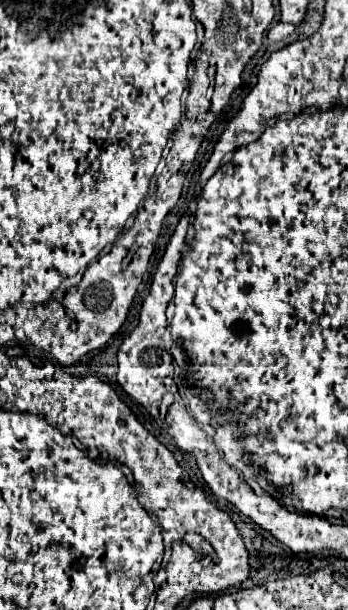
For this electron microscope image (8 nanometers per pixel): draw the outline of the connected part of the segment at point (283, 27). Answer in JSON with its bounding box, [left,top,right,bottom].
[268,22,296,44]

